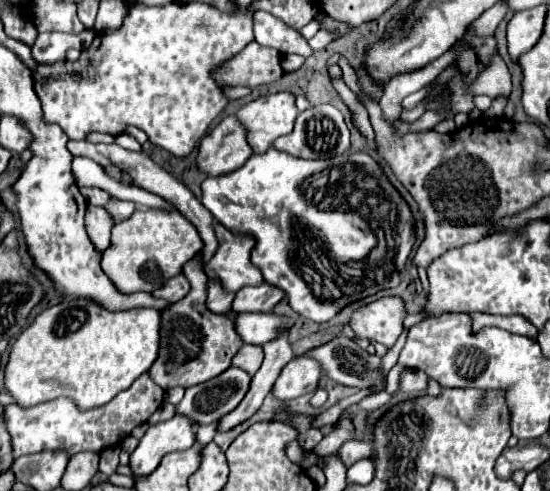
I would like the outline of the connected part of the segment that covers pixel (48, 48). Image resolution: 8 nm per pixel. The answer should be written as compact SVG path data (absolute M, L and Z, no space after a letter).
M82 31L78 35L40 33L30 49L34 53L36 63L56 63L66 59L66 51L70 47L82 51L92 43L92 39L94 39L94 31Z

